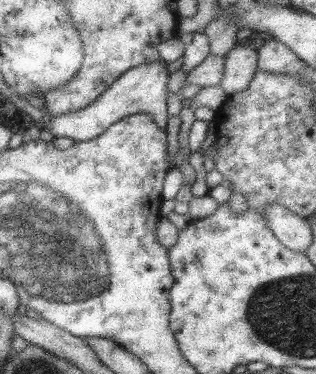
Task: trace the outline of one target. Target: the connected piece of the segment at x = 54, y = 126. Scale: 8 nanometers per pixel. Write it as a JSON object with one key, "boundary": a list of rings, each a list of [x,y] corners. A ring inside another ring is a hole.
{"boundary":[[[159,59],[153,63],[141,64],[122,73],[105,91],[87,107],[64,113],[63,115],[46,116],[39,127],[54,137],[71,137],[73,140],[89,141],[99,137],[113,123],[134,113],[151,114],[159,129],[167,129],[170,116],[167,114],[168,62]]]}

